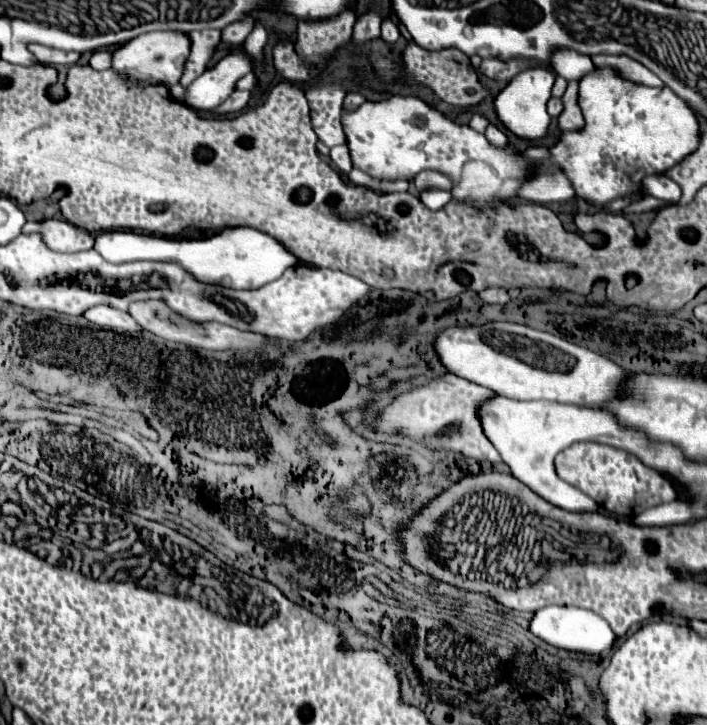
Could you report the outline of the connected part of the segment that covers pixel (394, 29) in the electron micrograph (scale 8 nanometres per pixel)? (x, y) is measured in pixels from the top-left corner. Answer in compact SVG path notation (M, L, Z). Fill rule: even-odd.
M391 16L383 20L383 27L381 27L381 35L387 43L395 43L399 39L399 28L397 21Z

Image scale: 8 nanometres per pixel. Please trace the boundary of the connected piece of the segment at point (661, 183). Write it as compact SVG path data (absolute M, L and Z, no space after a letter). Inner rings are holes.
M665 175L647 177L643 181L643 189L645 189L645 195L663 199L667 203L677 203L679 201L679 185L675 181L671 181L669 177L665 177Z

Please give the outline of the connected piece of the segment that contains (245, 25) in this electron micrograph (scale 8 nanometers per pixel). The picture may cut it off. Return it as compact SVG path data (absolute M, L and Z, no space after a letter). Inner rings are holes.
M247 17L243 21L231 23L223 29L223 41L233 41L233 43L241 43L241 39L245 39L253 29L253 19Z

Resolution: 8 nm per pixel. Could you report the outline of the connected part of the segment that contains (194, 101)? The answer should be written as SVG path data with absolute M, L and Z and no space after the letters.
M238 48L232 49L185 89L185 103L197 111L213 111L235 91L237 79L251 69L251 58Z

